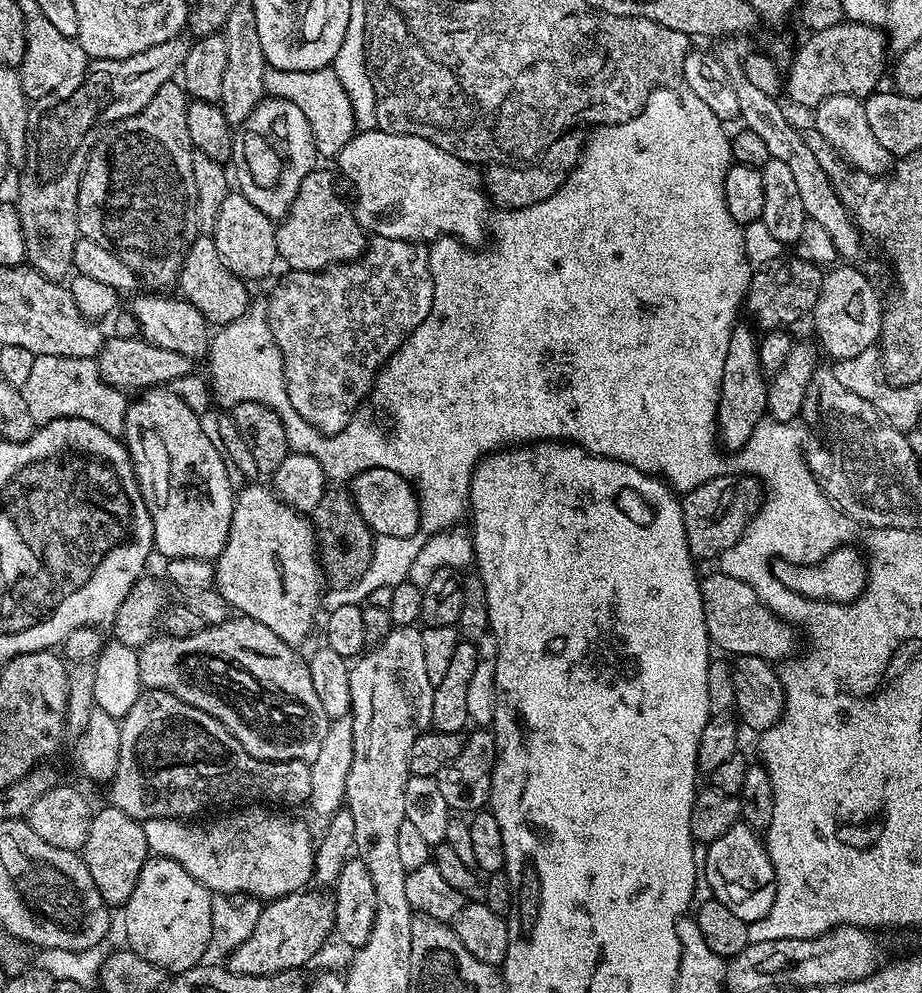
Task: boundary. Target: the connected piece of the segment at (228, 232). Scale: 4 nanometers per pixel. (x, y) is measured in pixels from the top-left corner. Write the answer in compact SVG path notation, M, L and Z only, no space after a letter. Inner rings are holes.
M239 190L229 191L226 198L222 198L222 206L218 206L216 226L210 233L216 243L218 254L222 262L245 282L260 280L268 276L278 265L276 255L276 224L264 216L250 198L243 196Z

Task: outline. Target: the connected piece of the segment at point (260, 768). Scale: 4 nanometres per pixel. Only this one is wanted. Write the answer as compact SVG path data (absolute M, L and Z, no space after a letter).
M149 688L141 691L138 702L134 702L134 706L120 720L120 768L116 772L116 777L110 781L112 788L111 807L121 808L126 814L130 814L130 818L141 822L152 818L196 818L199 812L204 812L207 808L212 808L215 804L232 804L235 800L244 800L240 802L267 802L272 806L280 806L276 804L285 804L286 807L292 808L295 804L308 804L310 798L310 774L312 773L311 763L306 761L262 761L252 757L243 749L235 737L232 736L230 730L215 720L208 713L198 710L194 706L190 706L186 702L182 702L174 694L163 692L157 688Z

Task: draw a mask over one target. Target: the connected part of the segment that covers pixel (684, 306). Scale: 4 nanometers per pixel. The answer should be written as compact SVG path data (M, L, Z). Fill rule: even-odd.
M655 88L655 90L654 90L654 91L653 91L653 92L651 92L651 94L649 94L649 95L648 95L648 97L646 97L646 99L645 99L645 100L644 100L644 103L643 103L643 105L642 105L642 107L641 107L641 108L640 108L640 109L639 109L639 111L637 111L637 112L640 112L640 111L641 111L641 112L640 112L640 113L638 113L638 114L637 114L637 116L636 116L636 113L635 113L635 114L632 114L632 115L629 115L629 117L628 117L628 119L626 119L626 120L623 120L623 122L622 122L622 123L620 123L620 124L605 124L605 125L603 125L603 126L596 126L596 127L593 127L593 128L592 128L592 129L591 129L591 131L589 131L589 132L592 132L592 133L590 133L590 134L589 134L589 133L587 133L587 136L586 136L586 139L585 139L585 142L584 142L584 153L582 153L582 154L581 154L581 155L580 155L580 160L579 160L579 161L578 161L578 163L576 163L576 167L575 167L575 168L573 168L573 169L572 169L572 171L571 171L571 172L569 172L569 173L568 173L568 177L567 177L567 178L565 178L565 179L564 179L564 181L563 181L563 182L562 182L562 186L561 186L561 187L560 187L560 188L559 188L559 189L558 189L558 190L554 190L554 194L550 194L550 198L546 198L546 202L538 202L538 203L537 203L537 204L535 204L535 205L534 205L534 206L526 206L526 207L525 207L525 208L510 208L510 209L507 209L507 210L504 210L504 211L501 211L501 212L500 212L500 213L499 213L499 215L500 215L500 217L498 217L498 218L497 218L497 220L496 220L496 221L494 221L494 220L495 220L495 219L493 219L493 220L492 220L492 221L491 221L491 224L490 224L490 232L491 232L491 235L492 235L492 232L493 232L493 234L494 234L494 235L496 235L496 237L494 237L494 238L493 238L493 240L492 240L492 245L490 245L490 246L489 246L489 248L488 248L488 249L486 249L486 250L485 250L485 252L476 252L476 251L480 251L480 250L473 250L473 249L472 249L472 248L471 248L471 247L468 247L468 246L465 246L465 245L463 245L463 244L461 244L461 243L460 243L460 241L458 241L458 240L456 240L456 239L454 239L454 237L453 237L453 236L441 236L441 237L439 237L439 238L436 238L436 239L433 239L433 240L432 240L432 241L431 241L431 242L432 242L432 243L433 243L433 244L430 244L430 247L429 247L429 248L428 248L428 265L429 265L429 266L430 266L430 274L431 274L431 275L432 275L432 305L431 305L431 306L430 306L430 312L429 312L429 313L428 313L428 314L426 314L426 318L425 318L425 319L424 319L424 320L423 320L423 322L422 322L422 323L421 323L421 324L420 324L420 325L418 325L418 326L417 326L417 328L415 328L415 329L414 329L414 331L413 331L413 332L412 332L412 333L410 333L410 335L408 335L408 339L407 339L407 340L405 340L405 341L404 341L404 343L403 343L403 344L401 344L401 345L400 345L400 349L398 349L398 350L397 350L397 351L396 351L396 353L394 353L394 354L393 354L393 356L392 356L392 357L390 357L390 359L389 359L389 360L388 360L388 361L387 361L387 362L386 362L386 363L384 363L384 366L383 366L383 368L381 368L381 369L380 369L380 371L379 371L379 372L377 372L377 373L376 373L376 378L375 378L375 381L374 381L374 383L373 383L373 385L372 385L372 390L371 390L371 393L370 393L370 404L373 404L373 406L374 406L374 407L376 407L376 408L381 408L381 410L382 410L382 411L384 411L384 412L385 412L385 414L386 414L386 415L388 415L388 416L389 416L389 418L390 418L390 419L392 419L392 420L393 420L393 422L394 422L394 423L396 423L396 428L392 428L392 429L390 429L390 430L389 430L389 432L388 432L388 433L384 433L384 432L383 432L383 430L382 430L382 429L380 429L380 428L379 428L379 426L378 426L378 425L376 425L376 424L375 424L375 422L374 422L374 421L372 421L372 420L360 420L360 418L354 418L354 419L352 419L352 420L351 420L351 421L350 421L350 422L349 422L349 423L348 423L348 425L347 425L347 426L345 426L345 427L344 427L344 429L343 429L343 430L342 430L342 431L340 431L340 433L338 433L338 434L337 434L337 436L325 436L325 435L324 435L324 433L323 433L323 432L319 432L319 431L318 431L318 429L317 429L317 428L315 428L315 427L314 427L314 426L310 426L310 425L309 425L309 424L307 424L307 422L306 422L306 421L305 421L305 420L304 420L304 419L303 419L303 418L302 418L302 417L300 417L300 415L299 415L299 414L298 414L298 410L294 410L294 406L290 406L290 398L289 398L289 397L288 397L288 395L287 395L287 394L286 394L286 378L285 378L285 377L284 377L284 363L283 363L283 362L282 362L282 350L278 350L278 346L277 346L277 345L276 345L276 343L275 343L275 342L274 342L274 338L273 338L273 337L272 337L272 332L271 332L271 330L270 330L270 329L269 329L269 328L268 328L268 317L267 317L267 315L266 315L266 312L265 312L265 309L264 309L264 308L263 308L263 307L260 307L260 308L256 308L256 306L252 306L252 307L249 307L249 310L248 310L248 313L247 313L247 314L246 314L246 315L244 315L244 316L243 316L243 317L242 317L242 318L240 318L240 319L238 319L238 320L235 320L235 321L234 321L234 322L232 322L232 323L230 323L230 324L226 324L226 325L223 325L223 326L220 326L220 327L217 327L217 328L216 328L216 329L215 329L215 332L214 332L214 335L213 335L213 336L212 336L212 337L211 337L211 340L210 340L210 343L209 343L209 345L208 345L208 354L207 354L207 357L206 357L206 365L207 365L207 364L208 364L208 376L209 376L209 377L208 377L208 376L207 376L207 379L208 379L208 380L209 380L209 381L210 381L210 391L211 391L211 394L212 394L212 399L213 399L213 401L215 401L215 403L216 403L216 404L217 404L217 405L218 405L218 404L219 404L219 403L220 403L220 404L221 404L221 406L222 406L222 407L224 407L224 408L221 408L221 409L224 409L224 410L230 410L230 409L231 409L231 408L232 408L232 407L234 407L234 406L235 406L235 404L237 404L237 403L238 403L238 402L258 402L258 403L259 403L259 404L265 404L265 405L266 405L266 406L270 406L270 410L274 410L274 411L275 411L275 412L276 412L276 413L277 413L277 414L278 414L278 418L282 418L282 426L283 426L283 427L284 427L284 429L285 429L285 430L286 430L286 442L287 442L287 443L288 443L288 447L289 447L289 449L291 449L291 451L293 451L293 452L297 452L297 453L298 453L298 454L304 454L304 455L306 455L306 456L313 456L313 457L314 457L314 458L315 458L315 459L316 459L316 460L317 460L317 461L318 461L318 462L319 462L319 464L320 464L320 465L321 465L321 466L322 466L322 470L323 470L323 471L324 471L324 475L325 475L325 477L327 477L327 479L328 479L328 480L329 480L329 481L332 481L332 482L350 482L350 481L352 481L352 480L353 480L353 479L354 479L354 478L355 478L355 476L357 476L357 475L358 475L358 474L362 474L362 473L363 473L363 472L365 472L365 471L366 471L366 470L370 470L370 469L371 469L371 468L381 468L381 469L382 469L382 470L394 470L394 471L395 471L395 472L397 472L397 473L398 473L398 474L402 474L402 478L406 478L406 479L407 479L407 480L408 480L408 481L409 481L409 482L411 482L411 483L412 483L412 484L413 484L413 485L414 485L414 487L415 487L415 490L416 490L416 499L417 499L417 500L419 500L419 501L420 501L420 525L419 525L419 526L418 526L418 530L417 530L417 531L416 531L416 532L415 532L415 533L414 533L414 534L410 534L410 535L409 535L409 536L407 536L407 537L406 537L406 538L390 538L390 537L389 537L389 536L376 536L376 537L375 537L375 539L373 539L373 542L372 542L372 553L371 553L371 554L370 554L370 567L368 567L368 568L367 568L367 570L366 570L366 574L362 574L362 578L358 578L358 582L354 582L354 583L353 583L353 584L351 584L351 585L350 585L350 586L349 586L349 587L348 587L348 588L334 588L334 589L331 589L331 590L328 590L328 591L325 591L325 592L324 592L324 593L323 593L323 596L322 596L322 604L323 604L323 607L324 607L324 608L325 608L325 609L328 609L328 610L331 610L331 609L333 609L333 608L337 608L337 607L338 607L338 606L350 606L350 605L351 605L351 604L359 604L359 605L363 605L363 604L364 604L364 603L365 603L365 601L367 601L367 599L368 599L368 596L369 596L369 595L370 595L370 594L374 594L374 590L378 590L378 586L386 586L386 587L387 587L387 588L390 588L390 589L393 589L393 588L397 588L397 587L398 587L398 586L399 586L399 585L400 585L400 584L403 584L403 583L405 583L405 581L407 581L407 580L408 580L408 579L409 579L409 572L410 572L410 570L411 570L411 563L412 563L412 562L414 562L414 560L415 560L415 558L417 558L417 557L418 557L418 554L419 554L419 551L420 551L420 550L422 550L422 546L425 546L425 544L426 544L426 542L427 542L427 540L428 540L428 539L430 539L430 538L431 538L431 537L432 537L432 536L434 536L434 535L436 535L436 534L438 534L438 533L439 533L439 532L442 532L442 531L446 531L446 530L448 530L448 529L451 529L451 528L452 528L452 527L453 527L453 526L456 526L456 525L459 525L459 524L460 524L460 523L461 523L461 522L459 522L459 520L460 520L460 519L462 519L462 518L463 518L463 516L464 516L464 519L465 519L465 516L466 516L466 509L467 509L467 508L468 508L468 507L469 507L469 504L470 504L470 501L469 501L469 499L468 499L468 488L469 488L469 486L471 486L471 485L472 485L472 472L473 472L473 470L474 470L474 469L475 469L475 468L476 468L476 465L477 465L477 464L479 464L479 463L480 463L480 461L481 461L481 460L483 460L483 459L484 459L484 457L485 457L485 456L488 456L488 455L489 455L489 454L491 454L491 452L498 452L498 451L501 451L501 450L508 450L508 449L511 449L511 448L512 448L512 447L513 447L513 446L527 446L527 445L530 445L530 444L535 444L535 443L537 443L537 442L543 442L543 441L545 441L545 440L554 440L554 441L557 441L557 442L571 442L571 443L574 443L574 444L576 444L576 445L578 445L578 446L579 446L579 448L585 448L585 449L586 449L586 450L587 450L587 452L590 452L590 453L592 453L592 455L594 455L594 456L605 456L605 457L606 457L606 458L610 458L610 459L611 459L611 460L620 460L620 461L621 461L621 462L622 462L622 463L624 463L624 464L632 464L632 465L633 465L633 466L634 466L634 467L635 467L635 468L637 468L637 469L638 469L638 470L642 470L642 471L643 471L643 472L646 472L646 473L649 473L649 474L659 474L659 475L660 475L660 476L661 476L661 477L663 477L663 479L664 479L664 480L665 480L665 481L667 481L667 483L668 483L668 484L669 484L669 485L671 485L671 487L672 487L672 488L673 488L673 489L675 489L675 491L676 491L676 492L677 492L677 493L680 493L680 494L683 494L683 493L686 493L686 492L689 492L689 491L690 491L690 490L694 490L694 489L695 489L695 488L697 488L697 487L698 487L698 486L702 486L702 485L703 485L703 484L705 484L705 483L706 483L706 482L710 482L710 481L711 481L711 480L713 480L713 479L714 479L714 478L718 478L718 477L719 477L719 476L726 476L726 475L729 475L729 472L730 472L730 468L728 468L728 460L727 460L727 458L726 458L726 457L724 457L724 456L723 456L723 454L724 454L724 455L725 455L725 453L724 453L724 452L723 452L723 451L720 451L720 452L721 452L721 453L720 453L720 452L716 452L716 448L717 448L717 449L718 449L718 429L717 429L717 426L716 426L716 411L717 411L717 410L718 410L718 402L719 402L719 401L720 401L720 383L721 383L721 382L722 382L722 365L723 365L723 364L724 364L724 363L725 363L725 362L726 362L726 346L730 346L730 334L731 334L731 333L732 333L732 326L733 326L733 324L735 324L735 323L737 323L737 320L738 320L738 316L736 316L736 310L737 310L737 309L738 309L738 308L739 308L739 306L740 306L740 308L741 308L741 306L742 306L742 303L743 303L743 302L744 302L744 301L745 301L745 298L746 298L746 297L747 297L747 295L748 295L748 284L749 284L749 283L750 283L750 281L752 281L752 273L753 273L753 271L754 271L754 268L753 268L753 265L751 265L751 264L749 264L749 262L748 262L748 256L747 256L747 254L746 254L746 253L744 253L744 229L743 229L743 227L741 227L741 225L739 225L739 224L736 224L736 223L735 223L735 222L734 222L734 218L730 218L730 214L729 214L729 213L728 213L728 211L727 211L727 210L726 210L726 204L725 204L725 198L724 198L724 179L725 179L725 178L726 178L726 174L727 174L727 173L728 173L728 169L729 169L729 168L731 168L731 167L732 167L732 165L733 165L733 163L734 163L734 161L733 161L733 158L732 158L732 142L731 142L731 139L730 139L730 136L729 136L729 133L728 133L728 132L727 132L727 131L726 131L726 132L725 132L725 133L724 133L724 128L725 128L725 125L724 125L724 124L723 124L723 123L722 123L722 122L721 122L721 120L719 120L719 119L718 119L718 118L717 118L717 116L716 116L716 115L715 115L715 114L714 114L714 110L710 110L710 106L706 106L706 102L702 102L702 98L698 98L698 94L694 94L694 93L693 93L693 92L689 92L689 91L687 91L687 90L679 90L679 91L680 91L680 92L668 92L668 91L672 91L672 90L665 90L665 89L664 89L664 88Z

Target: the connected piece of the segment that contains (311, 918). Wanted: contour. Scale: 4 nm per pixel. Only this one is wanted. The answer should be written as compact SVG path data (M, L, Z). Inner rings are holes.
M301 890L278 900L267 901L260 909L254 934L227 957L231 971L247 976L269 976L303 969L324 948L336 927L336 901L323 891Z

